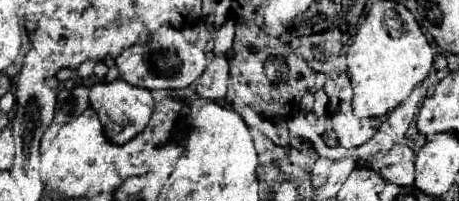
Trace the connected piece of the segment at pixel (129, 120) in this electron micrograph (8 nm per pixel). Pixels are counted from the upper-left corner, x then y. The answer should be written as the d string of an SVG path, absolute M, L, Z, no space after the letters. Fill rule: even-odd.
M116 79L114 83L108 83L108 85L98 83L98 85L90 87L90 105L100 119L104 139L114 143L114 145L124 145L130 139L134 139L140 131L144 131L144 127L148 125L148 121L154 113L152 93L148 89L130 85L122 79Z

